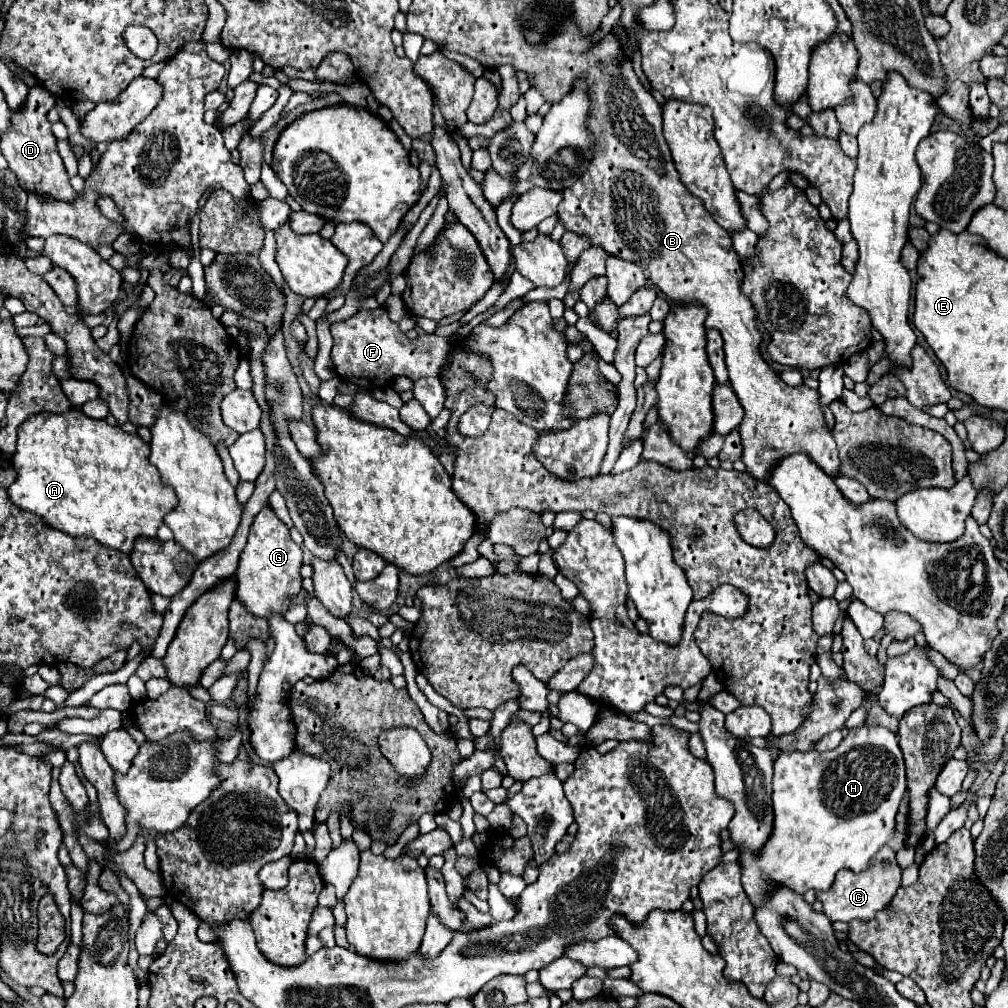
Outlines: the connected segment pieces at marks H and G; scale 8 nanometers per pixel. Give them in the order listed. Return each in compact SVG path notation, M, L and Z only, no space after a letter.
M862 725L850 729L840 747L832 751L780 753L774 761L772 787L772 837L758 853L750 853L740 847L740 855L744 855L740 857L742 887L754 907L764 905L766 897L778 887L786 887L798 895L804 895L808 889L826 891L834 883L834 875L840 869L850 869L854 873L864 871L876 851L888 839L892 839L898 803L906 793L906 771L902 751L898 747L898 737L884 727Z
M264 507L252 523L248 543L240 555L240 565L236 569L236 599L242 601L250 615L258 615L262 619L268 619L270 615L286 615L286 611L290 609L290 601L302 589L302 565L302 549L290 539L290 529L274 515L270 507Z

